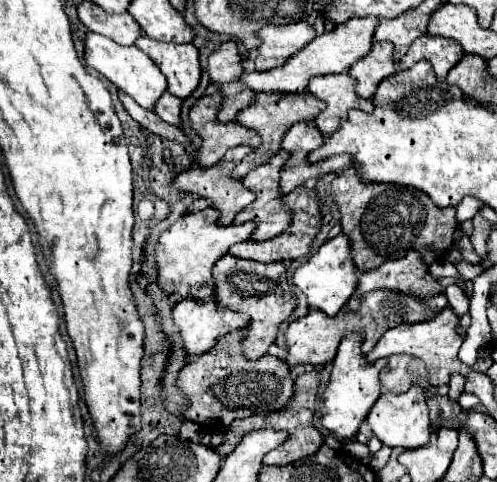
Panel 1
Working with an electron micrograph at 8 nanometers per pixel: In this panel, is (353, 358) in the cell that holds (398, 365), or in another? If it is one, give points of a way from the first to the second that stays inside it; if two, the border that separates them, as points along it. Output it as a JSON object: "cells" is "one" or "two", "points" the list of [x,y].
{"cells":"two","points":[[383,391],[380,382],[380,372],[382,371],[382,368],[385,368],[387,366],[388,359]]}

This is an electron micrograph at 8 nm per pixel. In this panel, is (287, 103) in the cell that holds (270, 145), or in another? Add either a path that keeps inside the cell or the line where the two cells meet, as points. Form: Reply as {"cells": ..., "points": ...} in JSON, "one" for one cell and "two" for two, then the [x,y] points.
{"cells":"one","points":[[266,137]]}

